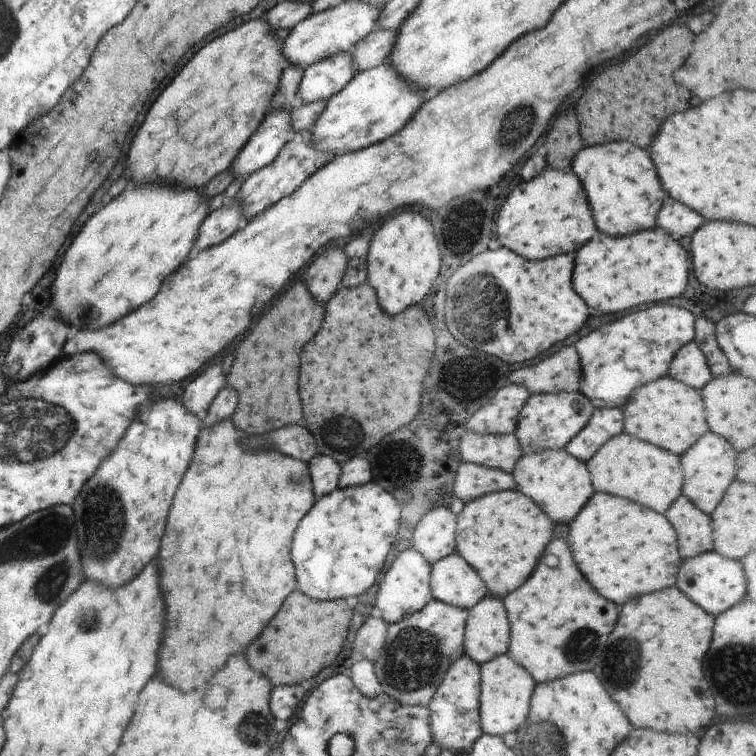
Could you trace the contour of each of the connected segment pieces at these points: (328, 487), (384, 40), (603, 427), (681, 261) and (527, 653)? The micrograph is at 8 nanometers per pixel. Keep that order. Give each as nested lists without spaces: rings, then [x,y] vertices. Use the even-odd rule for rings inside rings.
[[[318,455],[310,461],[310,476],[316,499],[339,487],[340,472],[341,465],[329,456]]]
[[[374,29],[369,32],[360,42],[348,51],[354,58],[356,72],[364,72],[370,68],[376,68],[388,60],[390,50],[396,42],[394,30]]]
[[[597,408],[588,424],[563,448],[570,456],[588,462],[607,440],[623,432],[621,408]]]
[[[642,230],[628,236],[596,234],[576,252],[572,286],[588,308],[612,314],[644,304],[664,302],[682,296],[688,286],[686,250],[669,234],[660,230]]]
[[[555,537],[546,545],[532,576],[518,590],[507,594],[503,598],[503,603],[510,626],[507,654],[540,684],[566,678],[576,672],[592,671],[598,662],[600,652],[608,642],[610,632],[614,630],[620,609],[616,608],[616,604],[602,598],[590,586],[586,577],[578,570],[567,541]]]

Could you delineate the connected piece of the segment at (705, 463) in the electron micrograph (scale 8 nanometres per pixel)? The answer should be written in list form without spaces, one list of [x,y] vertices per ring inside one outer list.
[[[709,430],[708,434],[696,440],[684,454],[679,456],[683,472],[682,495],[709,517],[718,506],[718,502],[722,500],[728,486],[735,481],[736,454],[736,450],[728,444],[727,440]]]

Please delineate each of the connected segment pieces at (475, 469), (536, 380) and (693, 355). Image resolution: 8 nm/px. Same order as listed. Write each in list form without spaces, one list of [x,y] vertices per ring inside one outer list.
[[[461,460],[456,469],[453,490],[464,504],[493,492],[512,489],[516,489],[512,473],[508,474],[499,468],[488,468]]]
[[[564,345],[542,362],[512,372],[509,382],[524,386],[530,394],[578,392],[581,383],[578,351],[574,345]]]
[[[695,340],[686,343],[676,352],[667,375],[699,390],[713,379],[708,361]]]

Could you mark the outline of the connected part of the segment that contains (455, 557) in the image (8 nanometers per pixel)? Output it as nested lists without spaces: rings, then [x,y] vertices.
[[[457,552],[431,564],[430,592],[434,600],[464,610],[489,594],[478,573]]]

